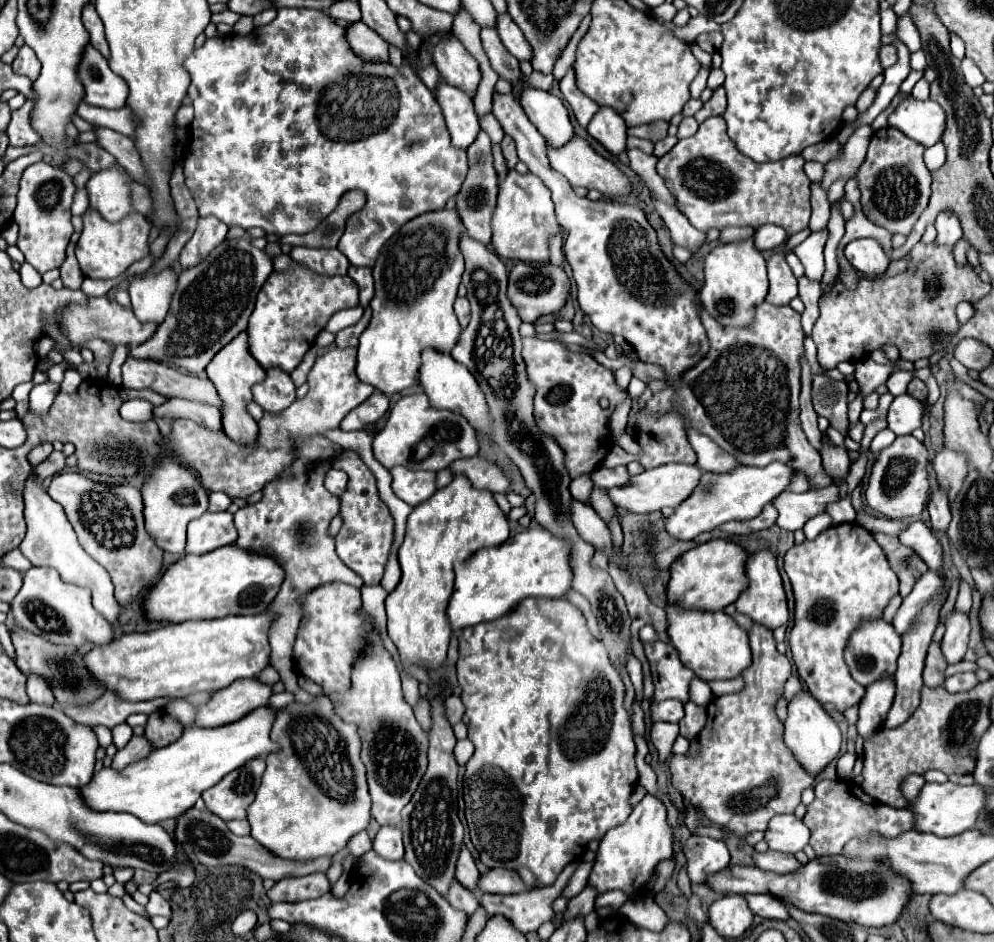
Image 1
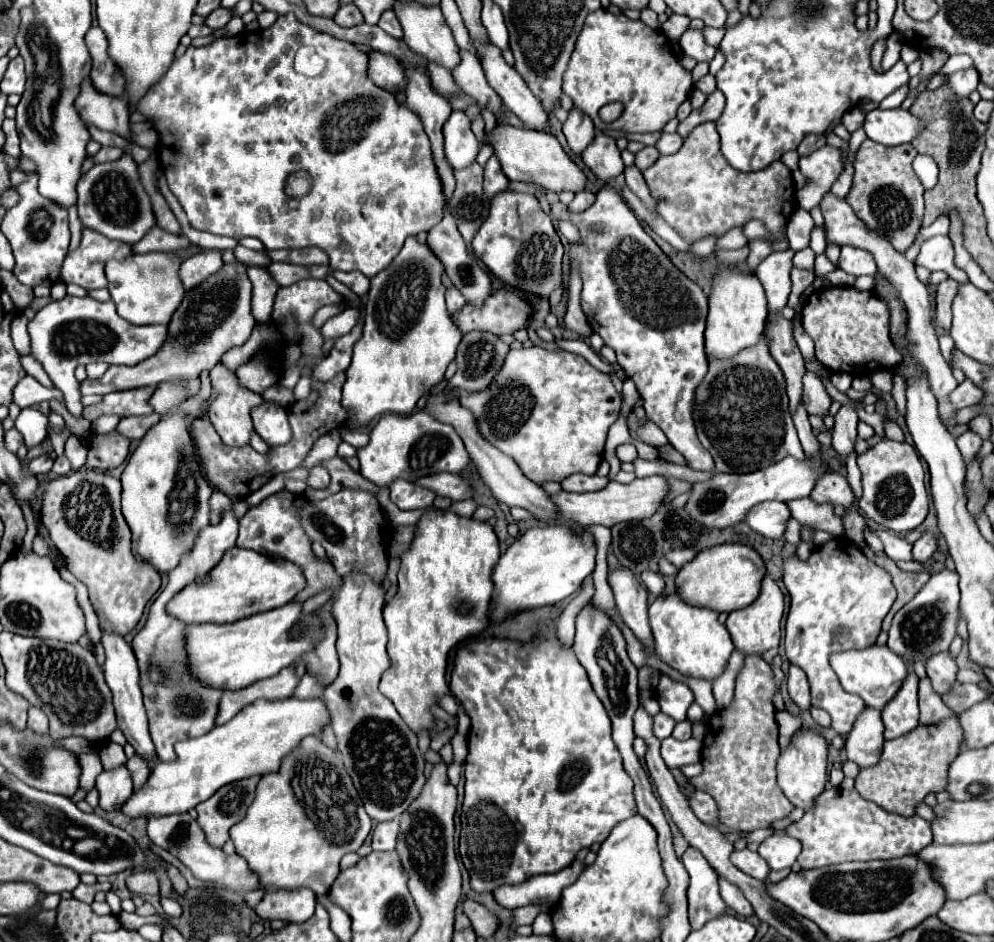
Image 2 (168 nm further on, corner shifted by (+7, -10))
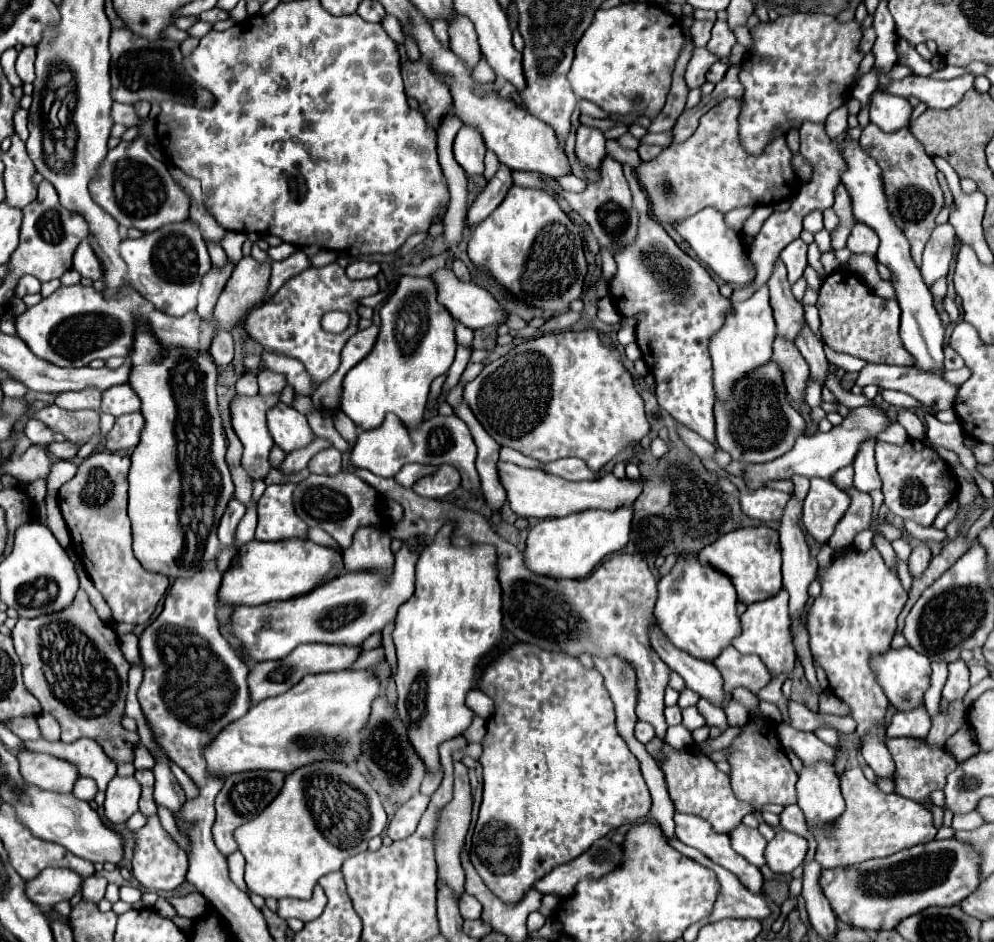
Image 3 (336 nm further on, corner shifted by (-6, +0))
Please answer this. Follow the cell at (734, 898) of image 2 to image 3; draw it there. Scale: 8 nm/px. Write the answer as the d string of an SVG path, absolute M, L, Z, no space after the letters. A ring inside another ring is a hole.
M685 813L675 815L675 825L677 825L675 831L677 831L679 841L683 841L689 847L699 849L709 859L713 859L717 865L737 875L739 881L747 885L747 889L751 889L751 893L761 893L763 889L761 871L755 865L747 863L745 857L739 857L739 853L731 849L729 835L715 833L711 825L703 821L701 817L685 815Z

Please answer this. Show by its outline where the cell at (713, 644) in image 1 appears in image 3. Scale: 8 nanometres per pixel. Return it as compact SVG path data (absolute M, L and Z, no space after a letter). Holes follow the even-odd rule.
M681 555L671 573L659 581L655 617L659 617L663 633L675 647L685 649L697 659L713 661L741 633L735 605L737 593L729 577L713 567L703 567L697 559Z

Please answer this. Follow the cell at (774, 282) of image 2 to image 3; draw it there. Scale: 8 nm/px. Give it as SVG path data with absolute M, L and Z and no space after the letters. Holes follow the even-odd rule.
M795 239L793 243L789 243L783 251L781 251L781 257L783 265L787 267L787 273L789 273L789 283L793 285L805 271L807 267L807 245L801 241L801 239Z

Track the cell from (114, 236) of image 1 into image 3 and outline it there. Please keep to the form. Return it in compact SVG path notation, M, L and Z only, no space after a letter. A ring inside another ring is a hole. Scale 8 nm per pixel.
M87 237L83 243L79 243L79 247L75 249L73 255L73 269L81 273L81 277L89 277L93 281L103 279L103 265L99 261L99 257L95 255L95 251L91 249L91 239Z

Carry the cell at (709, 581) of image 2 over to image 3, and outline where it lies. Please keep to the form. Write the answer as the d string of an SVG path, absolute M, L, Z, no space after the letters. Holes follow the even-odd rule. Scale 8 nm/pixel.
M743 527L719 537L719 541L703 547L699 551L701 565L709 565L723 575L727 575L737 591L741 603L751 605L771 595L777 595L781 589L781 547L779 533L771 527Z

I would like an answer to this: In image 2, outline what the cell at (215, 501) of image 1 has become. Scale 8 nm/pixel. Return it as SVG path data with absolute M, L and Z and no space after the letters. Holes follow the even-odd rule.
M214 493L212 495L212 525L220 523L220 511L230 509L230 497L222 495L222 493Z

